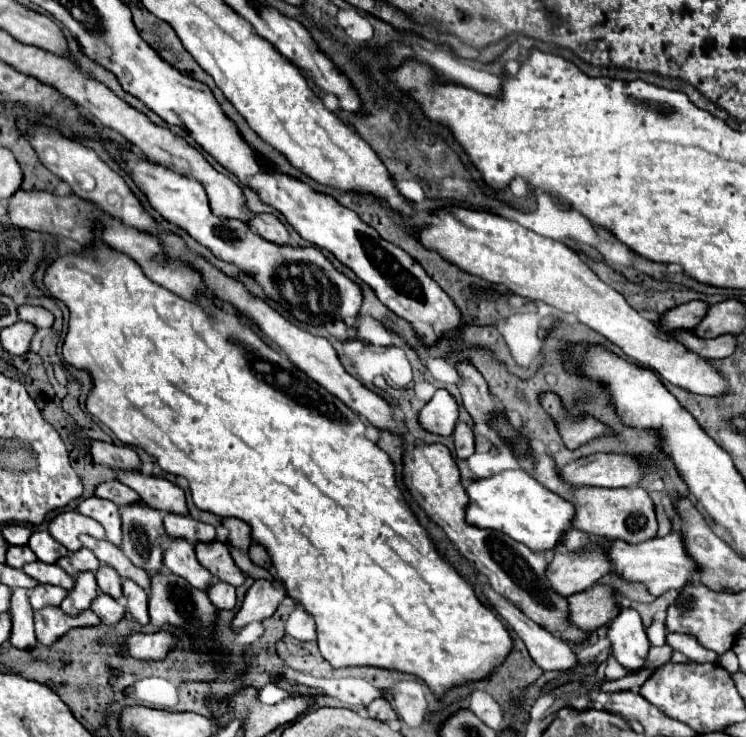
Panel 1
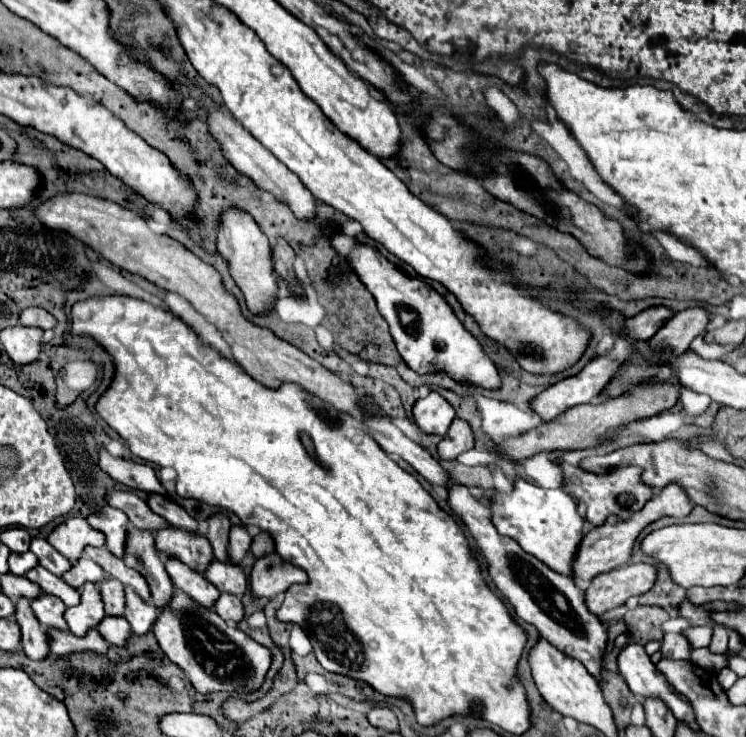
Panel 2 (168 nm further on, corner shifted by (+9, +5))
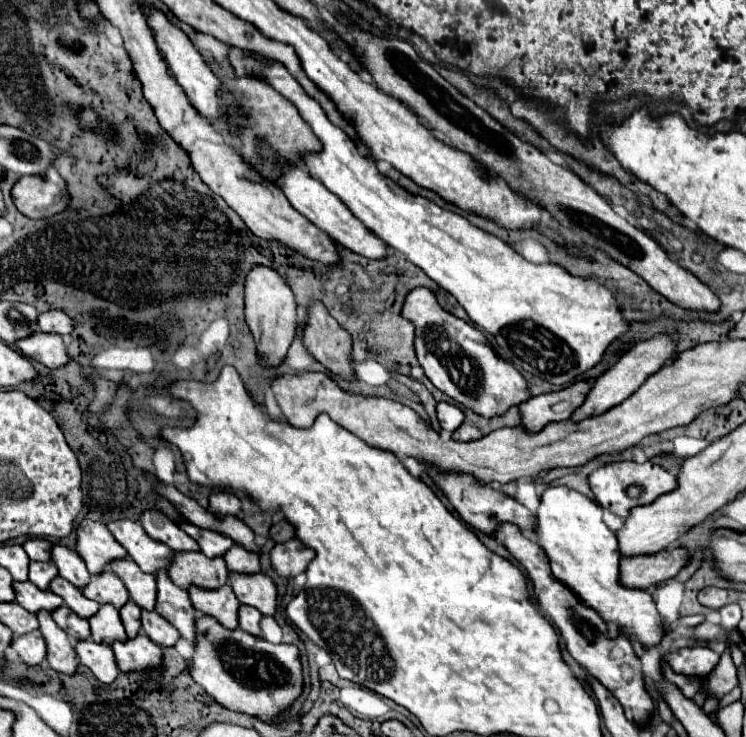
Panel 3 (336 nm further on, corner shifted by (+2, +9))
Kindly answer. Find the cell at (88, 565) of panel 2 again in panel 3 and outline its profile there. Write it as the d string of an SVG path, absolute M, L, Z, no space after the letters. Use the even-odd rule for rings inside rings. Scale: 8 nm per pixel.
M101 571L101 575L91 577L81 591L97 603L113 603L117 609L129 599L129 591L125 591L125 585L117 579L117 575L113 575L113 571Z

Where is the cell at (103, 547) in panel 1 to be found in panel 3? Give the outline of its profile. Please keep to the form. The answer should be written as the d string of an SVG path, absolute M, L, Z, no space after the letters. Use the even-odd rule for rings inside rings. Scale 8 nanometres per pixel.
M117 559L117 563L109 563L109 569L119 575L119 579L125 583L129 597L143 609L155 607L157 587L155 587L155 575L143 573L137 563L131 559Z

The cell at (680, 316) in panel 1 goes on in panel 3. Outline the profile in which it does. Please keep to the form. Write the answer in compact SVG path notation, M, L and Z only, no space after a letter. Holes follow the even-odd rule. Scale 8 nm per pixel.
M581 379L565 389L529 397L525 403L519 405L523 425L529 427L529 431L539 431L541 427L545 427L545 423L569 419L585 401L589 389L591 381Z

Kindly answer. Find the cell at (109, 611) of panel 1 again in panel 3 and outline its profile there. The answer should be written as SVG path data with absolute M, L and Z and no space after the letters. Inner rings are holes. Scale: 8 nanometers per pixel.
M145 633L137 635L137 639L125 639L125 643L117 641L111 647L119 671L141 671L161 665L161 647L157 647Z

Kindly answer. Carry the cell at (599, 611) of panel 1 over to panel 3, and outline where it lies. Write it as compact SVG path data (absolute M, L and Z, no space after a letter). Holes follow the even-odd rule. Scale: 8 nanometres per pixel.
M673 549L641 557L623 557L619 567L619 583L627 589L647 591L661 581L667 581L679 573L689 559L685 549Z

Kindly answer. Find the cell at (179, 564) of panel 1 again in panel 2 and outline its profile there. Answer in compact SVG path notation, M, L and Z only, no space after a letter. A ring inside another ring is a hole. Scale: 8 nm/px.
M170 559L170 563L166 563L166 571L174 583L174 587L178 587L180 591L184 591L188 597L192 597L198 605L212 609L214 603L220 597L220 591L202 575L198 575L196 571L190 571L184 563L178 563L178 559Z

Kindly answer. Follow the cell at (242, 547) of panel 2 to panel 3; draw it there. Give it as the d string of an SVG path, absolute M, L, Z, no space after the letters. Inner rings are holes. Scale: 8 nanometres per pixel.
M233 543L233 547L225 553L225 561L229 571L235 573L259 573L259 555L241 547L239 543Z

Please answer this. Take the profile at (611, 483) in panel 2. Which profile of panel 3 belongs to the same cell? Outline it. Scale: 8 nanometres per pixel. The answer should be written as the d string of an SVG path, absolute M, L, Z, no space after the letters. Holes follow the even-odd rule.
M615 461L615 463L607 463L607 465L601 465L599 469L595 469L589 475L589 485L595 495L595 501L603 509L607 509L619 517L625 517L629 513L629 509L633 509L637 505L649 505L661 493L673 491L677 487L677 477L653 461L645 461L645 463Z

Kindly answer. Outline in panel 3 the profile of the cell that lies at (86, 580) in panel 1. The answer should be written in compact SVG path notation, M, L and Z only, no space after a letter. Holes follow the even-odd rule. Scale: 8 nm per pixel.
M103 603L97 615L93 615L93 619L87 619L87 621L91 627L91 639L97 643L111 645L117 639L123 641L127 637L123 623L119 619L119 611L115 607L109 607L109 603Z

